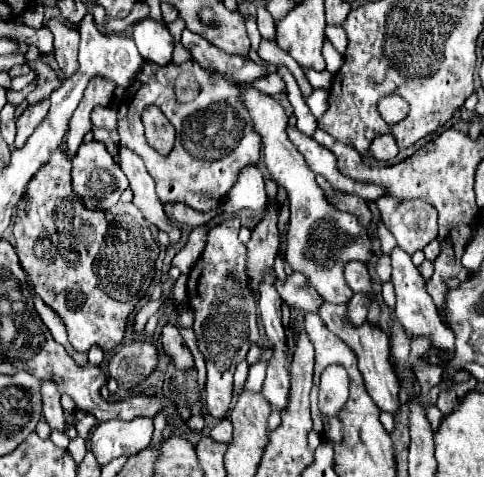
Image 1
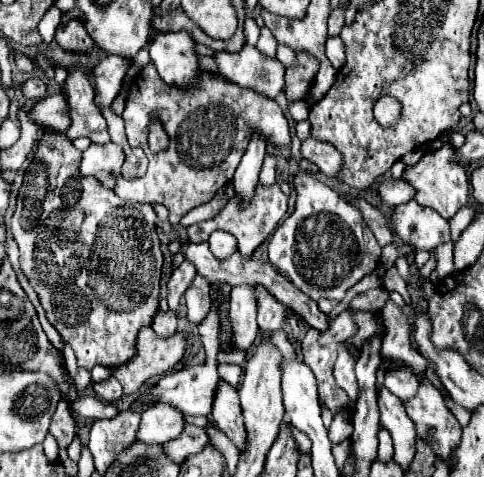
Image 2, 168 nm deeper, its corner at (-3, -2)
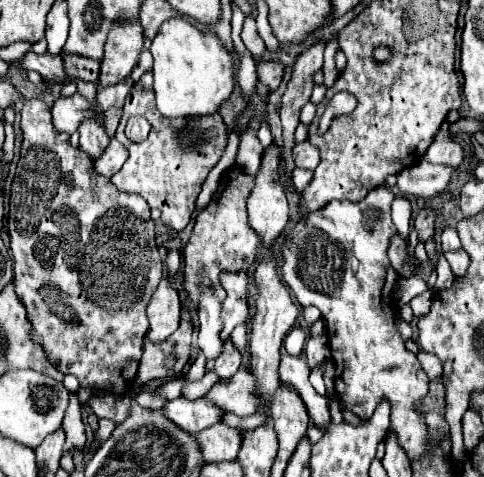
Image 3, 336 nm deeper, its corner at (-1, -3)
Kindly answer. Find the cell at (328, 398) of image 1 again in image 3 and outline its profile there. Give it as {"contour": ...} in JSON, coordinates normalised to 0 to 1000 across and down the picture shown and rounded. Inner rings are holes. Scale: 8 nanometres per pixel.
{"contour":[[[781,390],[781,394],[769,394],[769,398],[760,403],[760,411],[756,411],[748,423],[719,423],[719,419],[682,423],[682,428],[674,428],[665,440],[636,449],[636,457],[628,457],[624,465],[616,465],[616,470],[607,474],[607,482],[599,486],[599,495],[591,499],[591,507],[587,507],[587,516],[583,516],[583,537],[587,537],[587,545],[583,545],[583,587],[599,600],[599,608],[607,612],[607,621],[612,621],[612,629],[616,629],[620,642],[640,642],[640,637],[653,642],[653,646],[661,650],[661,658],[665,658],[665,671],[674,675],[674,704],[678,704],[686,755],[690,755],[690,763],[694,763],[694,792],[690,792],[694,830],[698,830],[698,834],[711,843],[711,851],[715,851],[723,864],[731,864],[744,881],[760,881],[760,876],[773,868],[777,851],[781,851],[789,839],[802,839],[802,843],[806,843],[806,897],[802,897],[802,906],[814,906],[814,910],[822,914],[822,931],[831,931],[831,939],[839,943],[839,952],[843,952],[847,964],[864,964],[864,960],[872,956],[872,948],[880,952],[880,943],[884,943],[888,935],[884,935],[884,922],[880,922],[876,872],[855,860],[855,843],[868,843],[868,839],[880,830],[880,818],[884,818],[884,788],[880,788],[880,780],[872,776],[872,767],[868,767],[868,759],[860,755],[860,746],[839,734],[835,713],[826,709],[826,696],[822,696],[822,688],[818,688],[818,662],[822,662],[822,654],[818,654],[818,637],[814,637],[810,616],[814,616],[814,604],[818,604],[822,574],[818,574],[818,566],[806,558],[806,545],[802,545],[802,532],[798,532],[798,524],[802,524],[802,516],[806,516],[806,495],[818,491],[818,474],[814,474],[814,465],[810,465],[810,457],[806,457],[806,428],[810,428],[810,419],[814,419],[814,403],[810,403],[810,415],[806,415],[806,394]]]}

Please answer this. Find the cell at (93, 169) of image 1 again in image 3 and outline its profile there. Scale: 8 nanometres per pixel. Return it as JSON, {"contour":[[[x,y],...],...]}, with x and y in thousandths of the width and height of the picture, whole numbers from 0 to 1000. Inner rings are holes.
{"contour":[[[231,289],[231,298],[215,314],[215,323],[202,335],[194,335],[194,352],[202,365],[231,373],[256,348],[260,335],[264,335],[264,314],[240,289]]]}

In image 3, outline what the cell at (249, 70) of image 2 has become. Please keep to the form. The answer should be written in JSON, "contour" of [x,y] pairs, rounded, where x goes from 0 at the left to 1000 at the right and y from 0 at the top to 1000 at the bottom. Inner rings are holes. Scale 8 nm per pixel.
{"contour":[[[537,130],[533,134],[533,168],[554,176],[558,189],[570,189],[587,164],[587,134],[583,130]]]}

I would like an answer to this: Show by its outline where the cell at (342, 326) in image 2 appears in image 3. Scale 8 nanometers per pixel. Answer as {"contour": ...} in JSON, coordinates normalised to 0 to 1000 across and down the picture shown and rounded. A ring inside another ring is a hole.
{"contour":[[[640,704],[640,713],[632,717],[632,759],[640,771],[649,771],[653,763],[669,759],[669,751],[678,746],[682,730],[678,730],[678,709],[674,704]]]}

